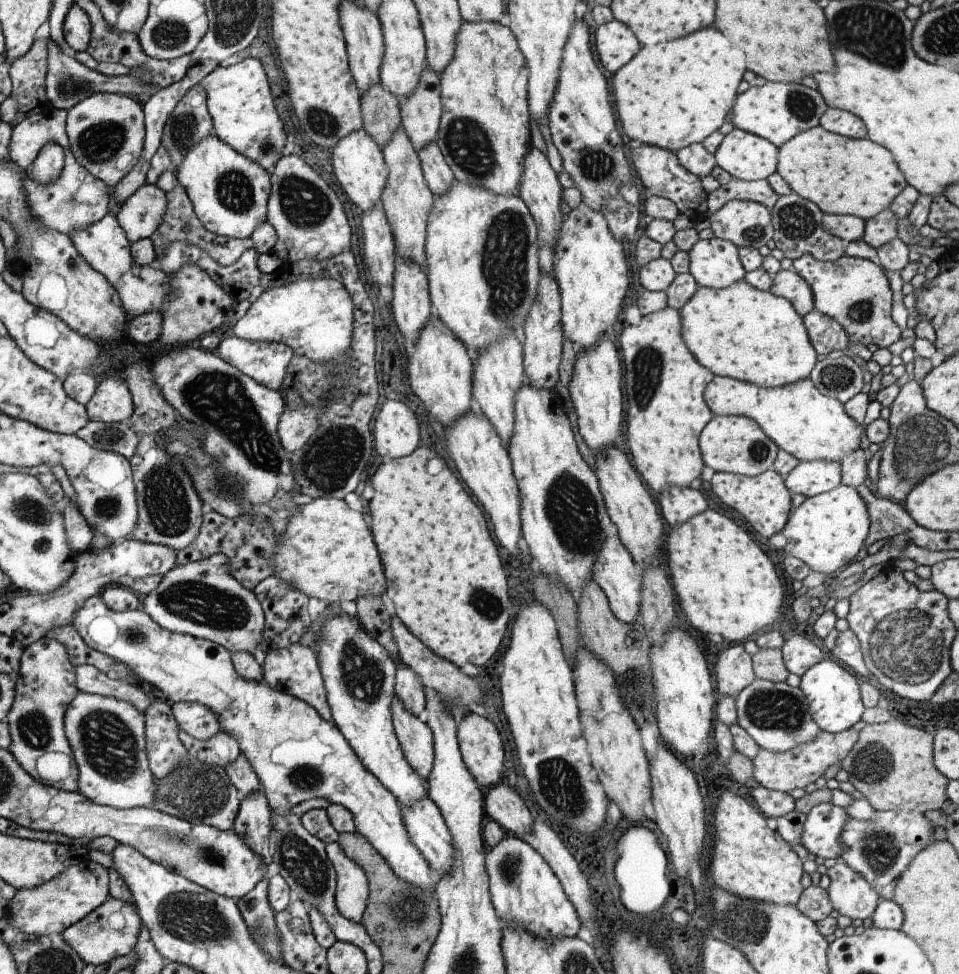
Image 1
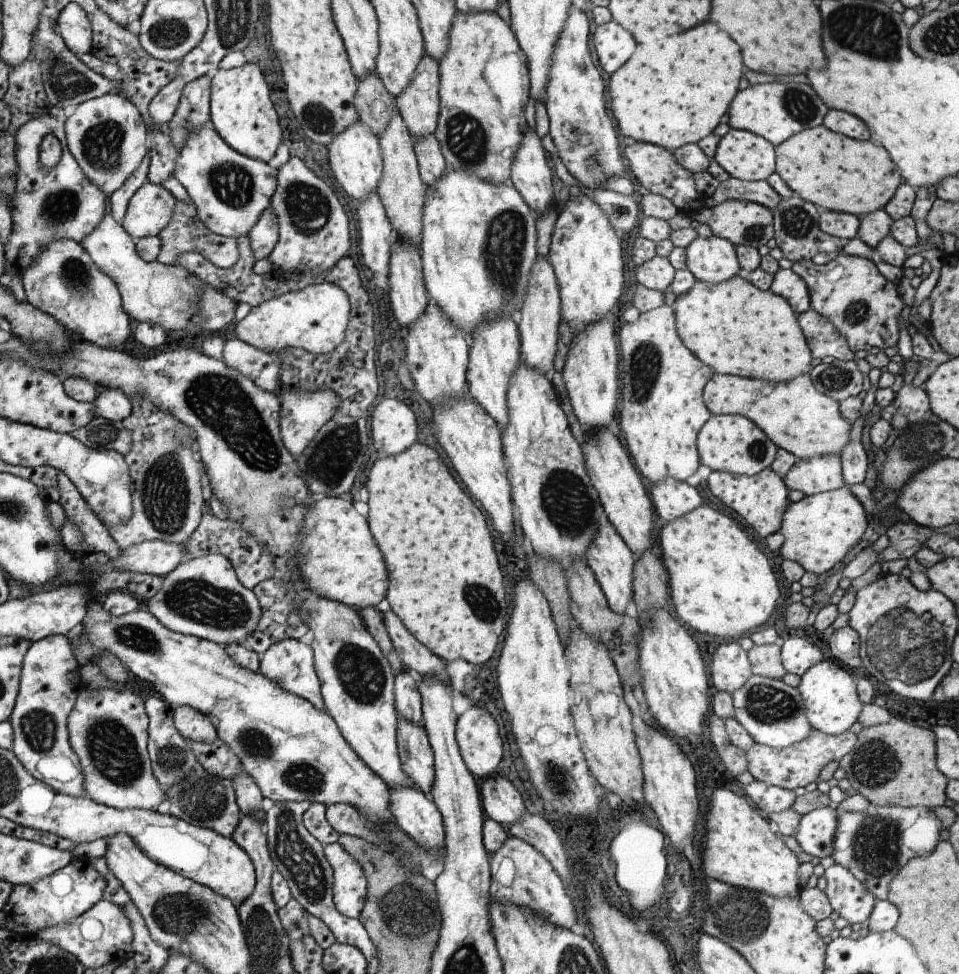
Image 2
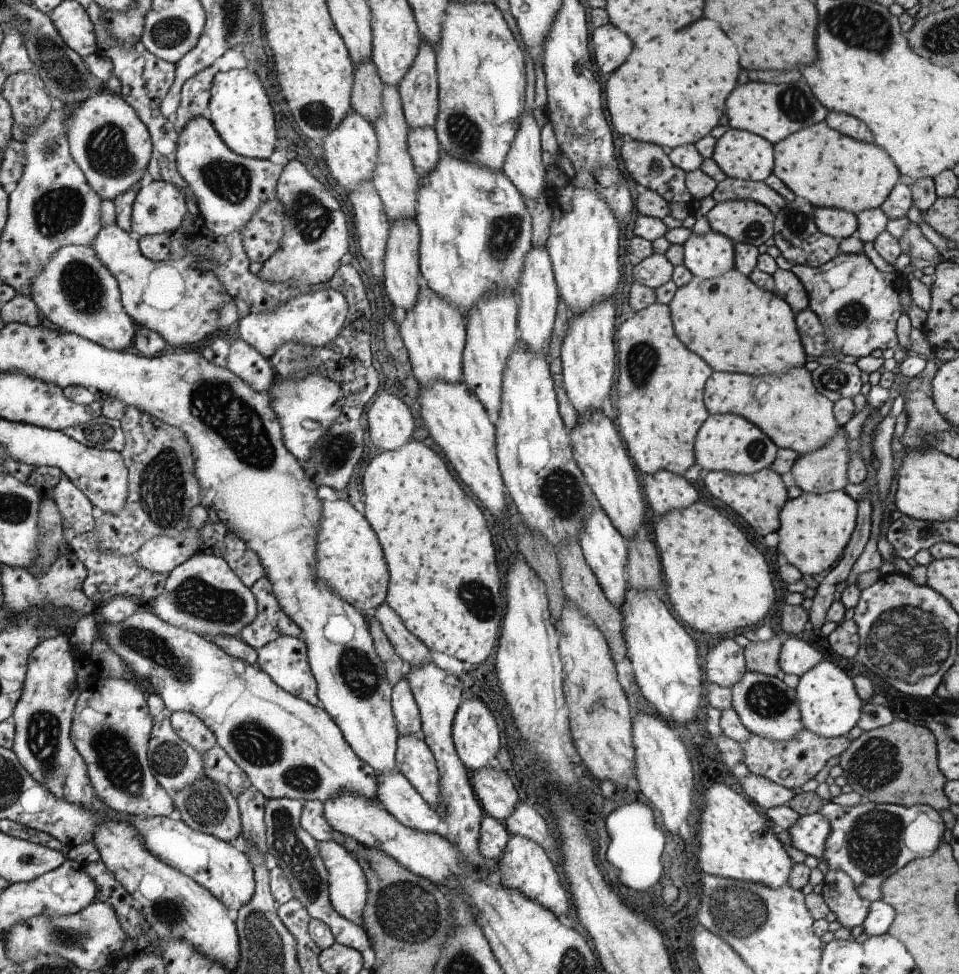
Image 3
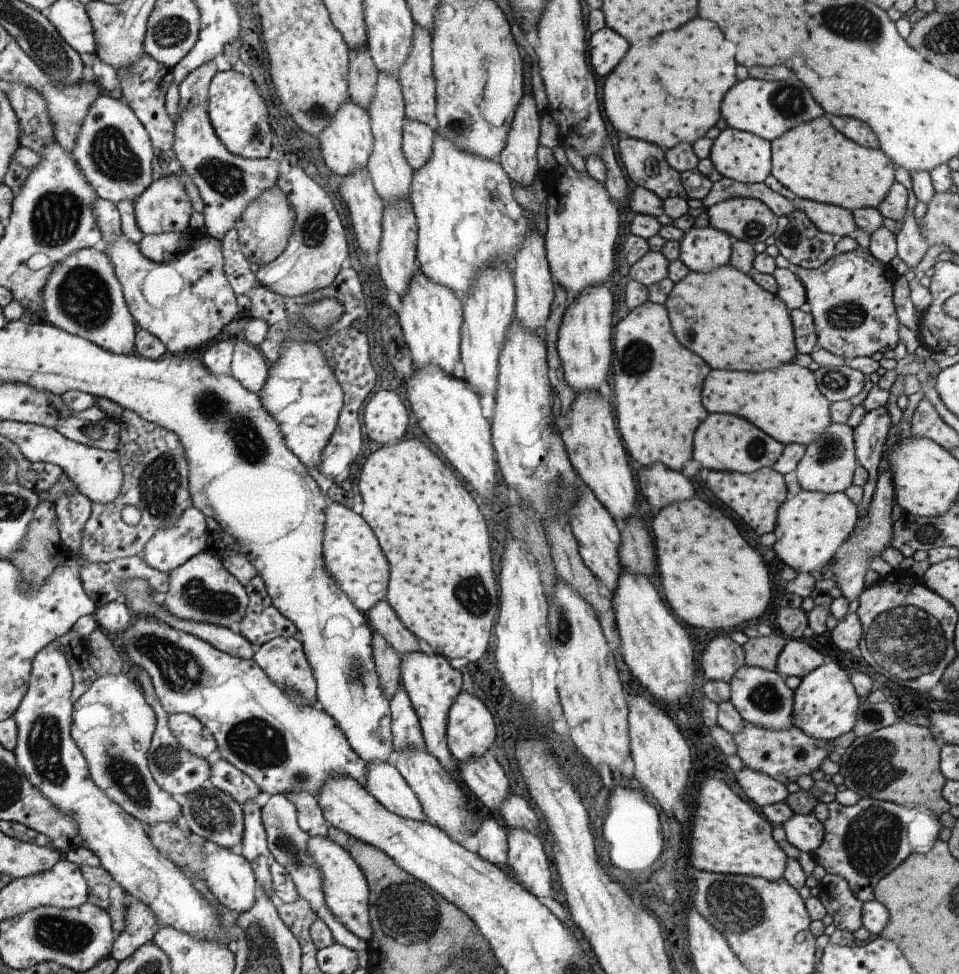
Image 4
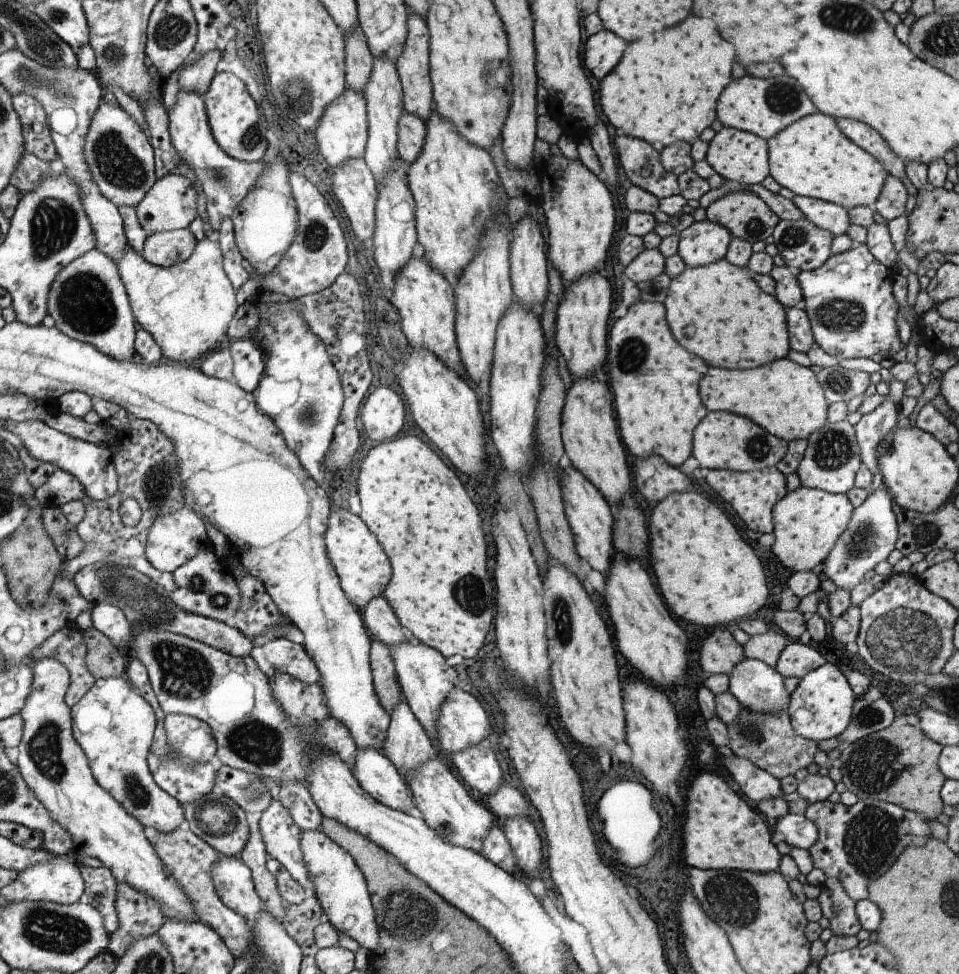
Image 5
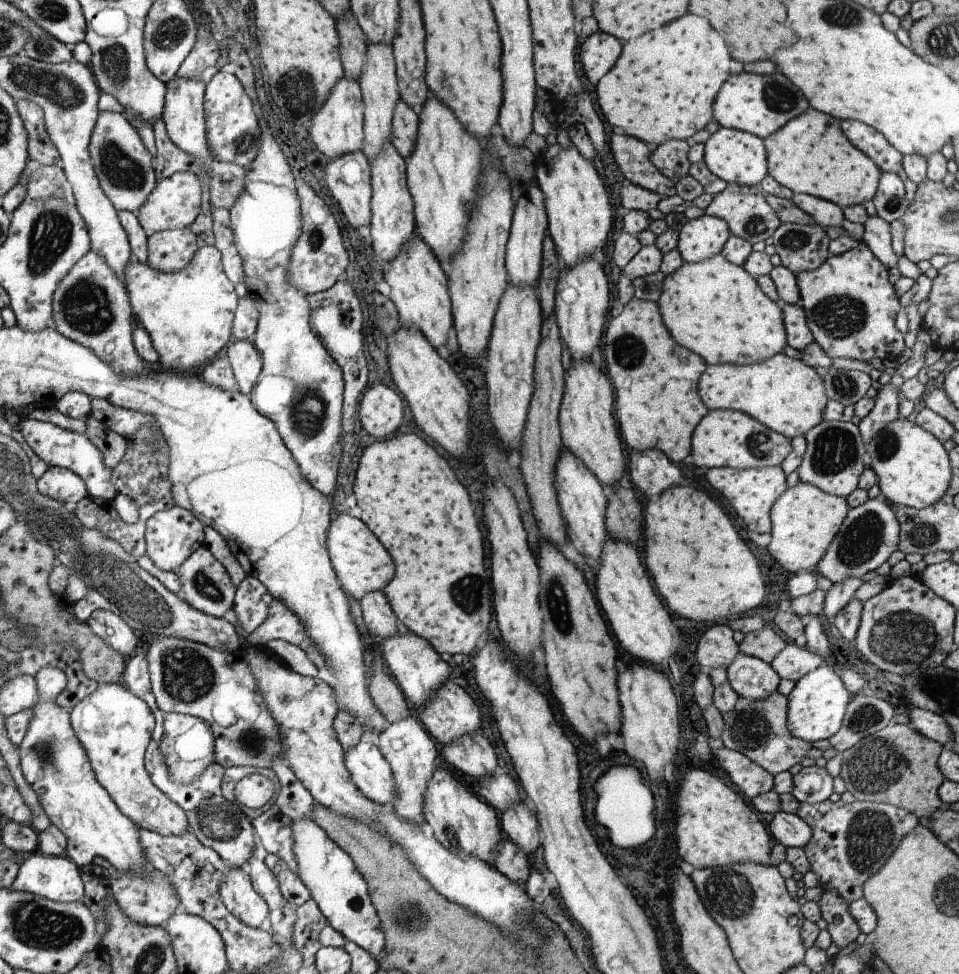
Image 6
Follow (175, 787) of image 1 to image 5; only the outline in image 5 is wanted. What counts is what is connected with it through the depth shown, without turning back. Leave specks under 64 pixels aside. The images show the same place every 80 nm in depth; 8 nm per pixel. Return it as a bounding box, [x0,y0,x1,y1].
[184,790,249,858]

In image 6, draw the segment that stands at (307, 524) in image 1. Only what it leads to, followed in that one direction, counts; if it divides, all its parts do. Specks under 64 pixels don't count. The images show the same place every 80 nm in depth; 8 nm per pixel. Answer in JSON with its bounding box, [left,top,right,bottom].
[328,514,396,601]

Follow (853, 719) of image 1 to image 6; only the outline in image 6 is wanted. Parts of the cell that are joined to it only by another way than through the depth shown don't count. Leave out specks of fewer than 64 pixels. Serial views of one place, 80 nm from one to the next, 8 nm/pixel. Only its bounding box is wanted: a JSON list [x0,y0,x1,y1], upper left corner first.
[787,664,853,744]

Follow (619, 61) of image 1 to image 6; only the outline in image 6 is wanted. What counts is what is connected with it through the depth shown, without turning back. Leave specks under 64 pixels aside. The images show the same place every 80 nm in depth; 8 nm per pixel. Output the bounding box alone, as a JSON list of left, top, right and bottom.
[582,32,620,84]

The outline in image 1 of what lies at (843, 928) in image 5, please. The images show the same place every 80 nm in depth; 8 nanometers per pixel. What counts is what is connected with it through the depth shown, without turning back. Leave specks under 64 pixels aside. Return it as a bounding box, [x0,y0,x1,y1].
[827,858,881,920]

